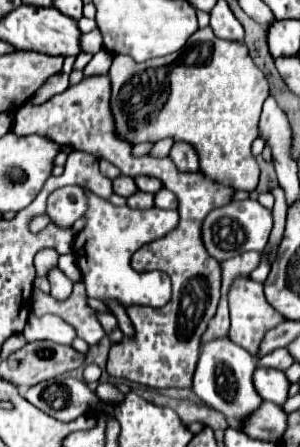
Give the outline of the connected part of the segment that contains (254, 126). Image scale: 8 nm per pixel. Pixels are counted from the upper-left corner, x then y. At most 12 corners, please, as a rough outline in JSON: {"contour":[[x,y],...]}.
{"contour":[[199,29],[109,79],[115,135],[189,143],[247,193],[269,97],[243,43]]}

